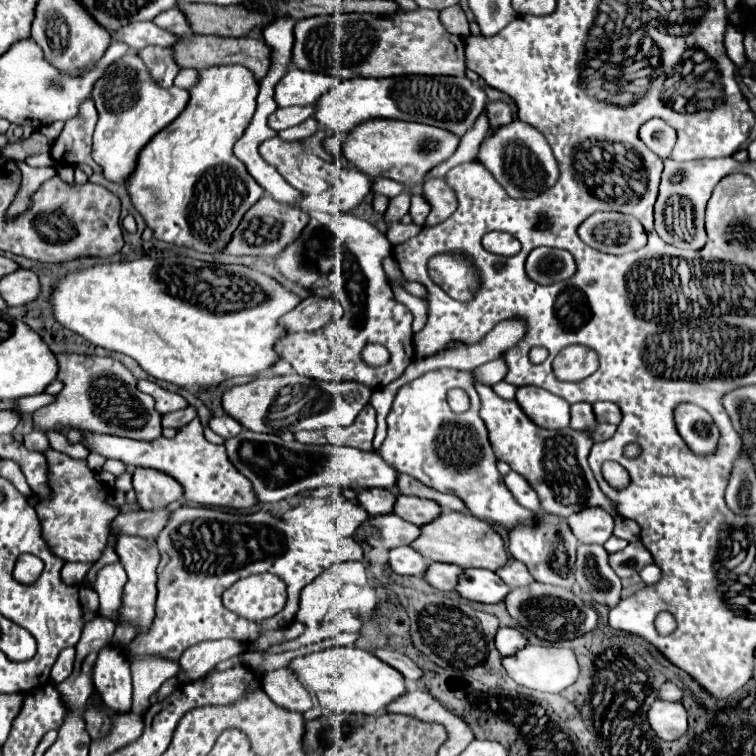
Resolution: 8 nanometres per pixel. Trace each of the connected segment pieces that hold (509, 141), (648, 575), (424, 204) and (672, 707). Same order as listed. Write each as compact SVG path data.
M520 120L510 122L508 126L496 130L496 136L486 138L480 146L478 162L492 172L492 176L512 198L536 198L560 178L560 168L544 136Z
M648 564L640 570L640 578L646 582L646 584L654 584L660 580L660 568L656 564Z
M416 194L412 196L412 206L410 206L410 216L414 218L414 224L424 224L426 218L430 214L430 204L428 200L424 198L424 194Z
M656 700L648 710L648 724L662 740L676 740L686 732L688 714L680 702Z

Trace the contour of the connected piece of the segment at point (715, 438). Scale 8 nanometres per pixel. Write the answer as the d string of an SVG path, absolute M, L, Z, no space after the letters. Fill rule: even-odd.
M680 404L674 410L674 420L678 434L694 454L710 456L716 452L720 442L720 432L706 410L694 404Z

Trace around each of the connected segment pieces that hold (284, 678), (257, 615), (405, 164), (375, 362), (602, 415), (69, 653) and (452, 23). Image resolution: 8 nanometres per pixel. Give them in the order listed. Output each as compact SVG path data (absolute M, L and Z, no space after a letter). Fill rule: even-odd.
M288 668L266 672L262 678L262 690L274 704L280 704L280 708L288 708L292 712L306 712L312 708L306 688L302 688L298 678Z
M272 574L256 576L238 580L222 594L226 608L255 622L274 616L286 604L286 584L280 578Z
M366 120L364 124L358 124L348 136L338 140L342 156L360 172L368 174L370 178L384 176L406 186L422 184L426 174L440 162L448 160L458 146L458 138L448 130L403 120Z
M370 344L366 346L364 350L364 360L372 366L380 366L380 364L386 364L388 362L388 350L384 346L378 346L378 344Z
M594 402L594 416L596 416L596 422L612 422L612 424L618 424L622 414L620 414L620 408L612 402Z
M66 648L60 652L56 664L53 665L50 678L53 683L59 684L64 682L70 674L72 674L72 664L74 664L74 656L76 656L76 650L74 648Z
M456 4L452 8L446 8L440 12L440 20L444 24L444 28L450 32L450 34L458 34L462 38L466 38L470 34L468 30L468 20L466 20L466 14L462 12L462 8Z

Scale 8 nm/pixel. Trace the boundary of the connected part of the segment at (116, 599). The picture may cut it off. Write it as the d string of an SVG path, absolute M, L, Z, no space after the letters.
M118 562L108 564L98 572L94 590L100 596L100 614L102 616L108 616L114 620L114 614L120 608L120 594L122 594L124 582L126 582L126 572Z

